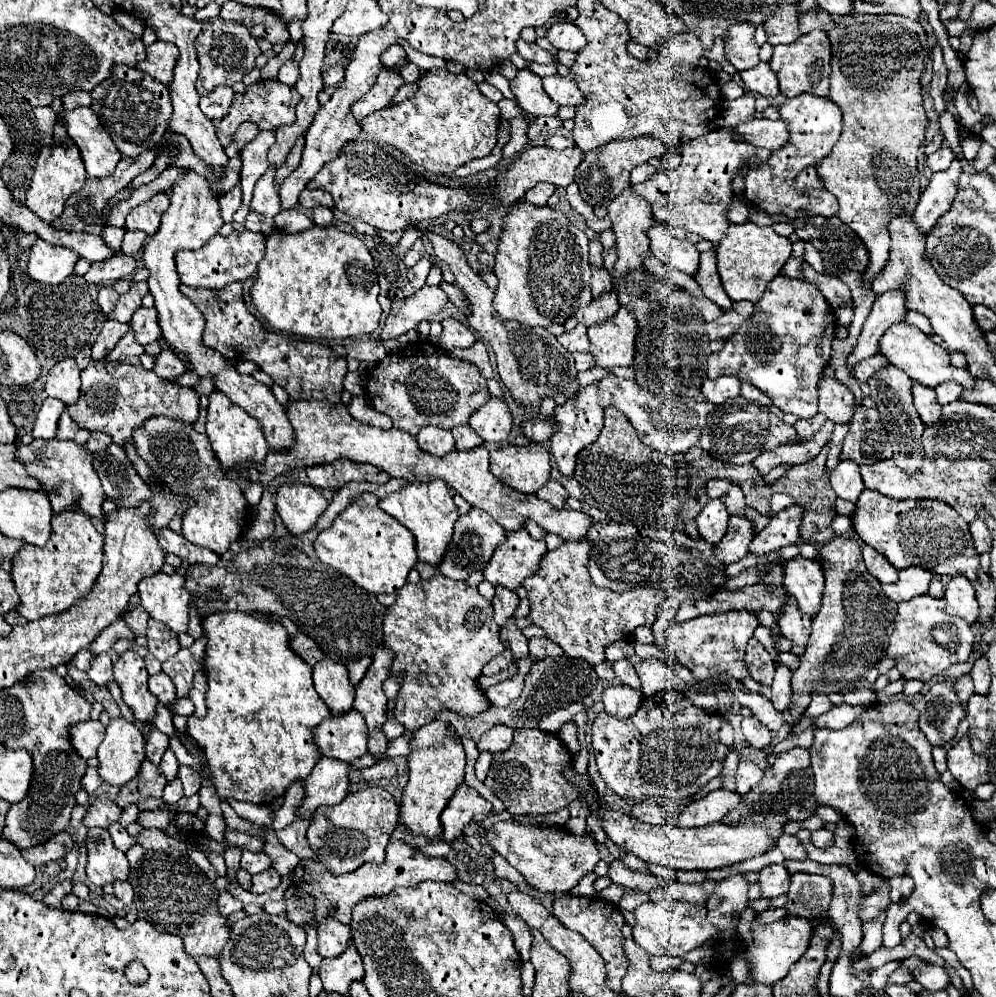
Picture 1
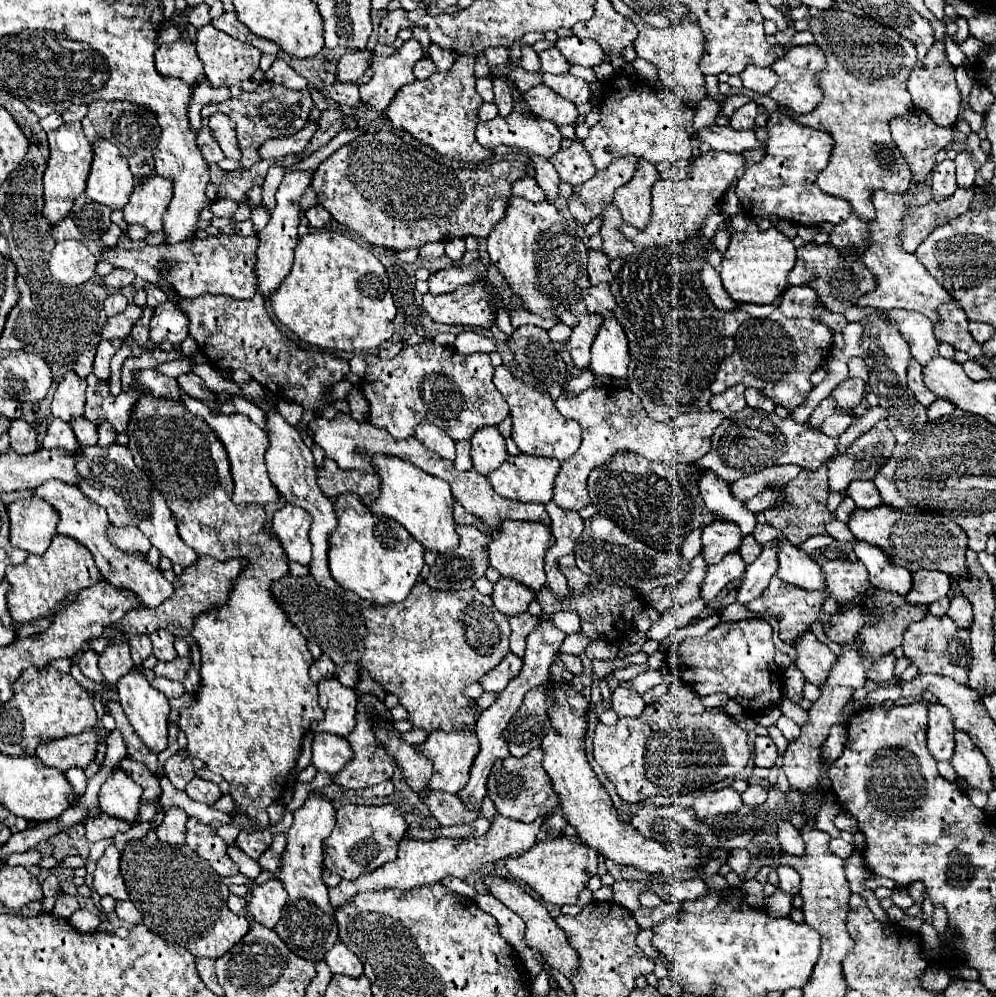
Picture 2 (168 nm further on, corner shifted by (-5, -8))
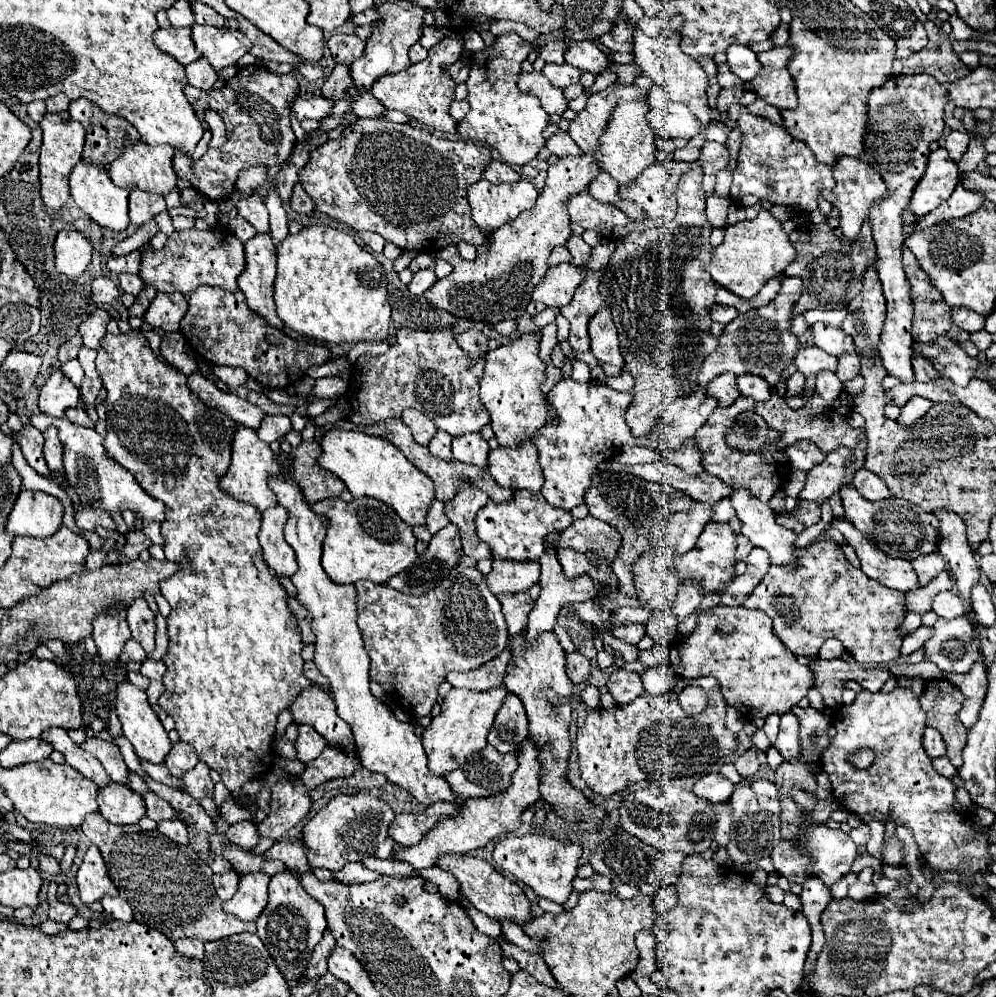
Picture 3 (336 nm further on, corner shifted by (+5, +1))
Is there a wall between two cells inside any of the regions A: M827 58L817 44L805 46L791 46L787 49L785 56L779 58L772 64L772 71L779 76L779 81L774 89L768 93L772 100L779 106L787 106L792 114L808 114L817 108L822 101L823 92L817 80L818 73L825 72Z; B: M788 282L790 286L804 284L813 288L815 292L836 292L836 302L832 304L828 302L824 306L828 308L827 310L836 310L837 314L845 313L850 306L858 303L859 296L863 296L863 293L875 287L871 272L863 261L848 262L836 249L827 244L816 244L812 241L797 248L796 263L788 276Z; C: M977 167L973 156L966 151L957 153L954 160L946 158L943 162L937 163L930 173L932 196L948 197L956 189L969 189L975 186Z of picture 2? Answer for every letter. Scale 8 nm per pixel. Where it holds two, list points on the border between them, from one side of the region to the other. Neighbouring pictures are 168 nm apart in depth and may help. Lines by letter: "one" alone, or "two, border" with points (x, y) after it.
A: one
B: one
C: two, border (953, 160), (955, 174), (957, 188)

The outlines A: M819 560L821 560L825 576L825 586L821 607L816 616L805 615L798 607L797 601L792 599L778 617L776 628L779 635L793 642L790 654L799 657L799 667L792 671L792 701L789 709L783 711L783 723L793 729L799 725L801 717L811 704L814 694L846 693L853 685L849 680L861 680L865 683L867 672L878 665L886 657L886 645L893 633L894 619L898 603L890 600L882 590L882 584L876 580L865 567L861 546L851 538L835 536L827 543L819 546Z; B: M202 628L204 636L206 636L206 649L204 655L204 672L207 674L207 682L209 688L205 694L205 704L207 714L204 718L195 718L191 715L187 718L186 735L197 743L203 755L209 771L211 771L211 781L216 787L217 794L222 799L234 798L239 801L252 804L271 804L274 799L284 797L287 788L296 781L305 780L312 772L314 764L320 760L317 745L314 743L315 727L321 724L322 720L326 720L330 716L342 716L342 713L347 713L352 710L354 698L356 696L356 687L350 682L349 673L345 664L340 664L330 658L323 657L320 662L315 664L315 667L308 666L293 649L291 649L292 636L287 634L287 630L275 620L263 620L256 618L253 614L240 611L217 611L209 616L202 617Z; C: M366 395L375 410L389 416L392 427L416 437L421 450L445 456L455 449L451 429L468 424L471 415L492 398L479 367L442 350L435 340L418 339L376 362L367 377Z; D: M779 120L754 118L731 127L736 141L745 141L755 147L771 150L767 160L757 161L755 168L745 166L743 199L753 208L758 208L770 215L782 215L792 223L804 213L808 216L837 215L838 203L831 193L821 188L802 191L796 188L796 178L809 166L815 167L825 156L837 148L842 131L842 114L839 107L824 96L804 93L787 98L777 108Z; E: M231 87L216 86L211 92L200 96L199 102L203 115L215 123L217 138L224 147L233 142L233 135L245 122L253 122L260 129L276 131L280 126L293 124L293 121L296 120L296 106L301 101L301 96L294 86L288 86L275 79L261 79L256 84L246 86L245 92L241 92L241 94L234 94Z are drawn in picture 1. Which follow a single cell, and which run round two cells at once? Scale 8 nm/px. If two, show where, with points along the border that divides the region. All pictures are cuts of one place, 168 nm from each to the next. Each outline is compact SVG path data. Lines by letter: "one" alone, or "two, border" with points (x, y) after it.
A: two, border (812, 617), (806, 647), (799, 657)
B: two, border (313, 667), (311, 669), (311, 677), (314, 689), (331, 715)
C: two, border (450, 431), (437, 425), (429, 424), (425, 425), (416, 436)
D: two, border (780, 118), (788, 130), (788, 139), (782, 146), (772, 151)
E: two, border (234, 94), (228, 110), (215, 124)

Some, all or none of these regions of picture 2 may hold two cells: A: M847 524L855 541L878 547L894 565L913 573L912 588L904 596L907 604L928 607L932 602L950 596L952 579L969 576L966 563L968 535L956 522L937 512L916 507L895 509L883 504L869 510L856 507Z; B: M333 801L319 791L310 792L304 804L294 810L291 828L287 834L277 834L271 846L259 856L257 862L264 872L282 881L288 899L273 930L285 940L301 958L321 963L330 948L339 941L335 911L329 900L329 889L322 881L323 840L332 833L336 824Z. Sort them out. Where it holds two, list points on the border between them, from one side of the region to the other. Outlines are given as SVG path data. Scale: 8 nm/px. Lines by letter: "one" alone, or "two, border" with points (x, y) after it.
A: two, border (912, 572), (923, 568), (938, 570), (943, 571), (951, 579)
B: two, border (285, 834), (286, 844), (281, 858), (282, 867), (274, 876)

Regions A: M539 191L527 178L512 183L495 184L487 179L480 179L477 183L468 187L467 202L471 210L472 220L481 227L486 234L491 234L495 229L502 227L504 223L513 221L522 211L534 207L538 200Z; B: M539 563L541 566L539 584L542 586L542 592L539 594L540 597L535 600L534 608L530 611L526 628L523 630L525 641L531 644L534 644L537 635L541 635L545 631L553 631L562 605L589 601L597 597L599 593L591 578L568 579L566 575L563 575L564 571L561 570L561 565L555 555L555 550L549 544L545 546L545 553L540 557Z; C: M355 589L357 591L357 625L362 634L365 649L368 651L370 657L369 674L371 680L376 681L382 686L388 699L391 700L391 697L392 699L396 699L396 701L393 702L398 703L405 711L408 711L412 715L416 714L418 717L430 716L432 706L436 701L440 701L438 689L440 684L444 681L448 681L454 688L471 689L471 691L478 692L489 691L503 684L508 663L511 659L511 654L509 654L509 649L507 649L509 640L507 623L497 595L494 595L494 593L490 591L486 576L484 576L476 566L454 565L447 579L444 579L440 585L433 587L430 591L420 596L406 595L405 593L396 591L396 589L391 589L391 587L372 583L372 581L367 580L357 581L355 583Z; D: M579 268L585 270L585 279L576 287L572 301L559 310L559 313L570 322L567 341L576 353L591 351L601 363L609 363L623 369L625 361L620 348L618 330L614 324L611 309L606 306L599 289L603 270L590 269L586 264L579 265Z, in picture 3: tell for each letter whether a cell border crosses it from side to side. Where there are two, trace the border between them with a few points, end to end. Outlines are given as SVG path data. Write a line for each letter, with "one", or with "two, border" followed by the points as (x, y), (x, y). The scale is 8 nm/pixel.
A: one
B: one
C: two, border (506, 648), (476, 668), (467, 671), (449, 672), (445, 676), (445, 680)
D: two, border (605, 306), (600, 308), (587, 323), (591, 350)

